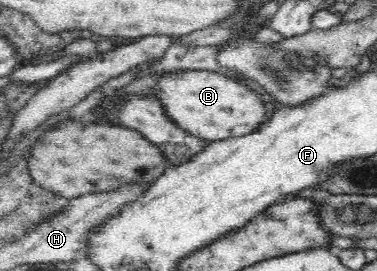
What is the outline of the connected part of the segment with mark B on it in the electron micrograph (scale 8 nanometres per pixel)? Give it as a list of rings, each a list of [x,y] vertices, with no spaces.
[[[180,70],[157,81],[156,98],[180,129],[208,142],[254,133],[265,121],[263,99],[239,82],[211,70]]]

